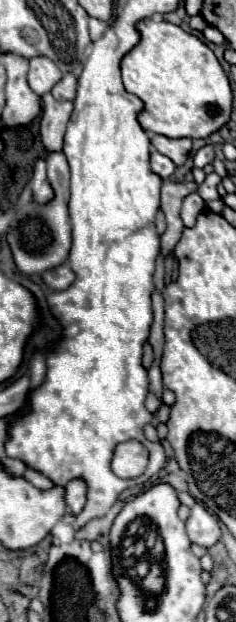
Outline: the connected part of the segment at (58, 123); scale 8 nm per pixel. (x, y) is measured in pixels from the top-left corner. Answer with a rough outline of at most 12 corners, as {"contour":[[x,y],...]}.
{"contour":[[41,96],[39,134],[47,152],[59,152],[71,102]]}

